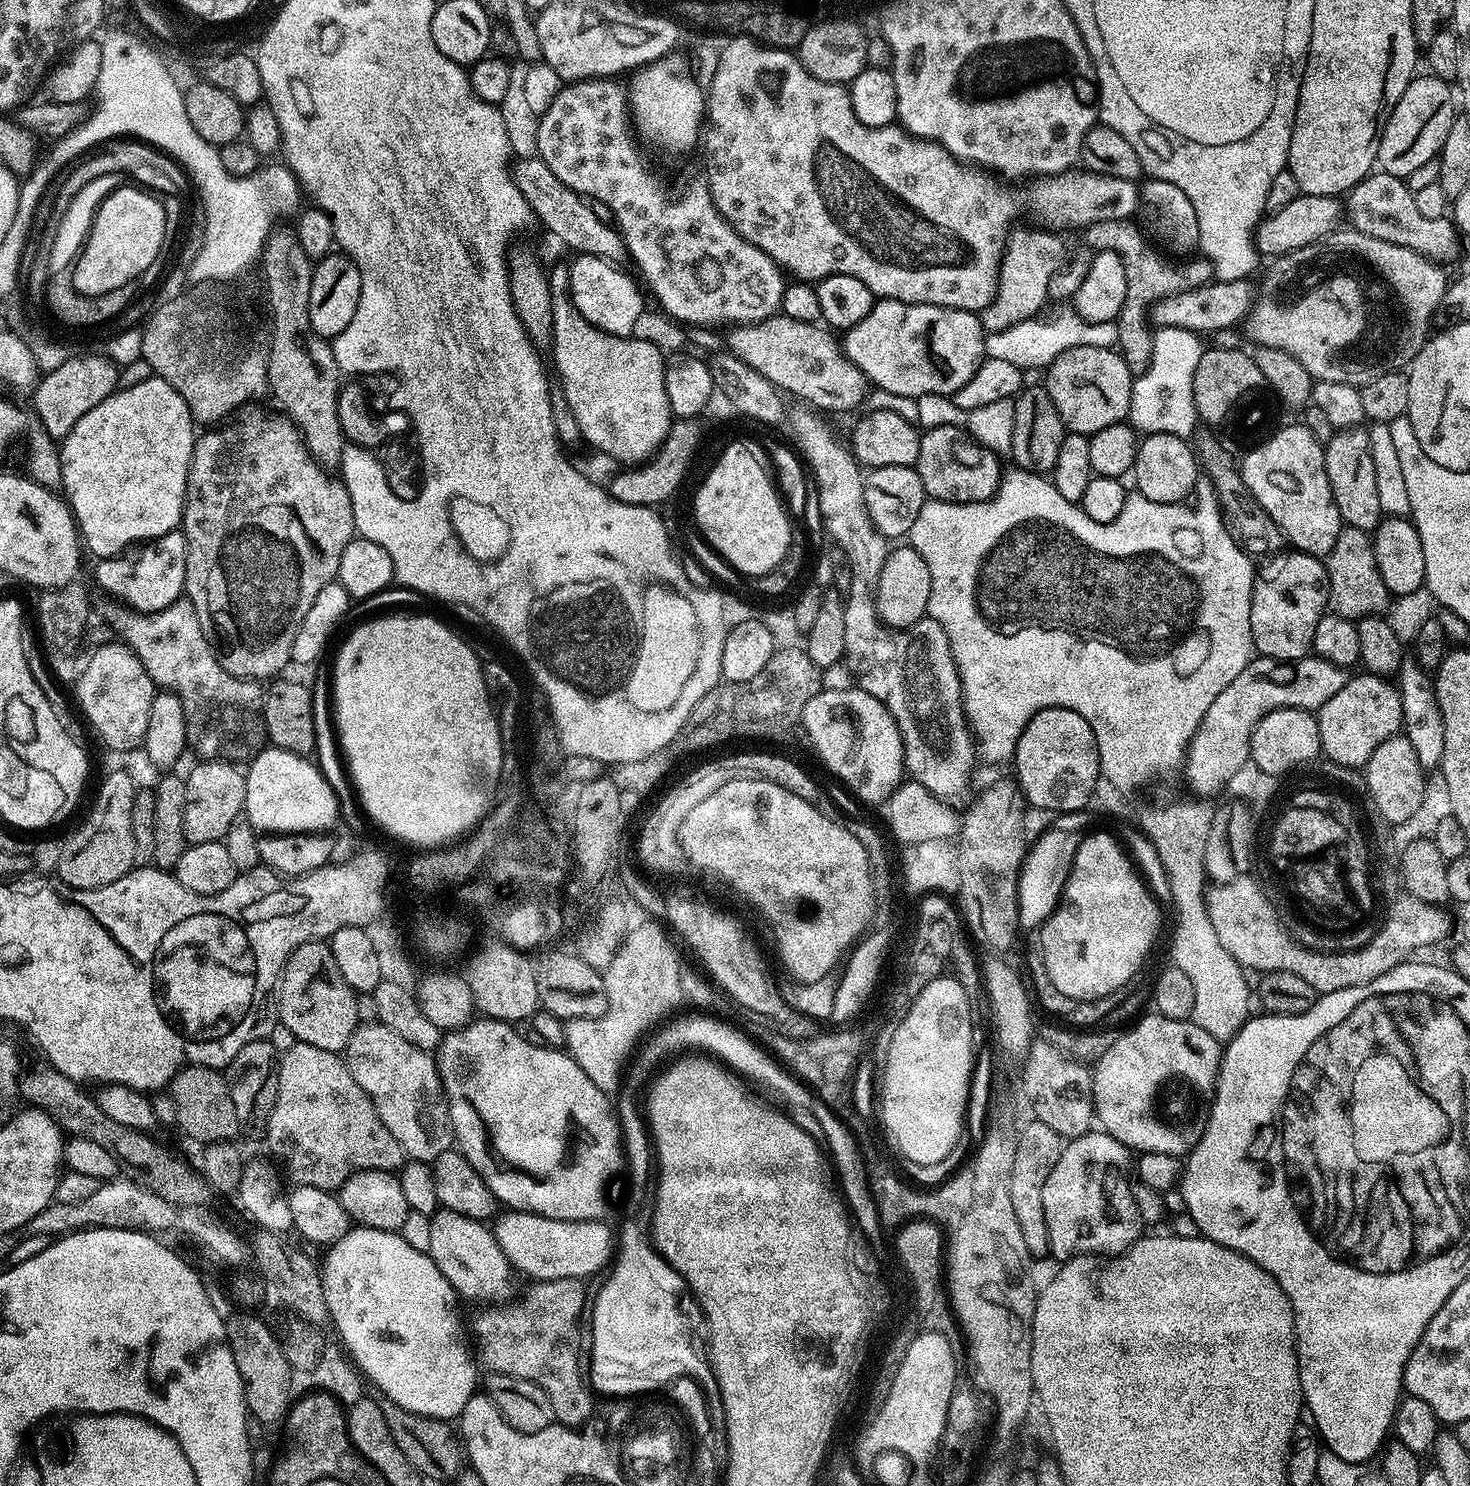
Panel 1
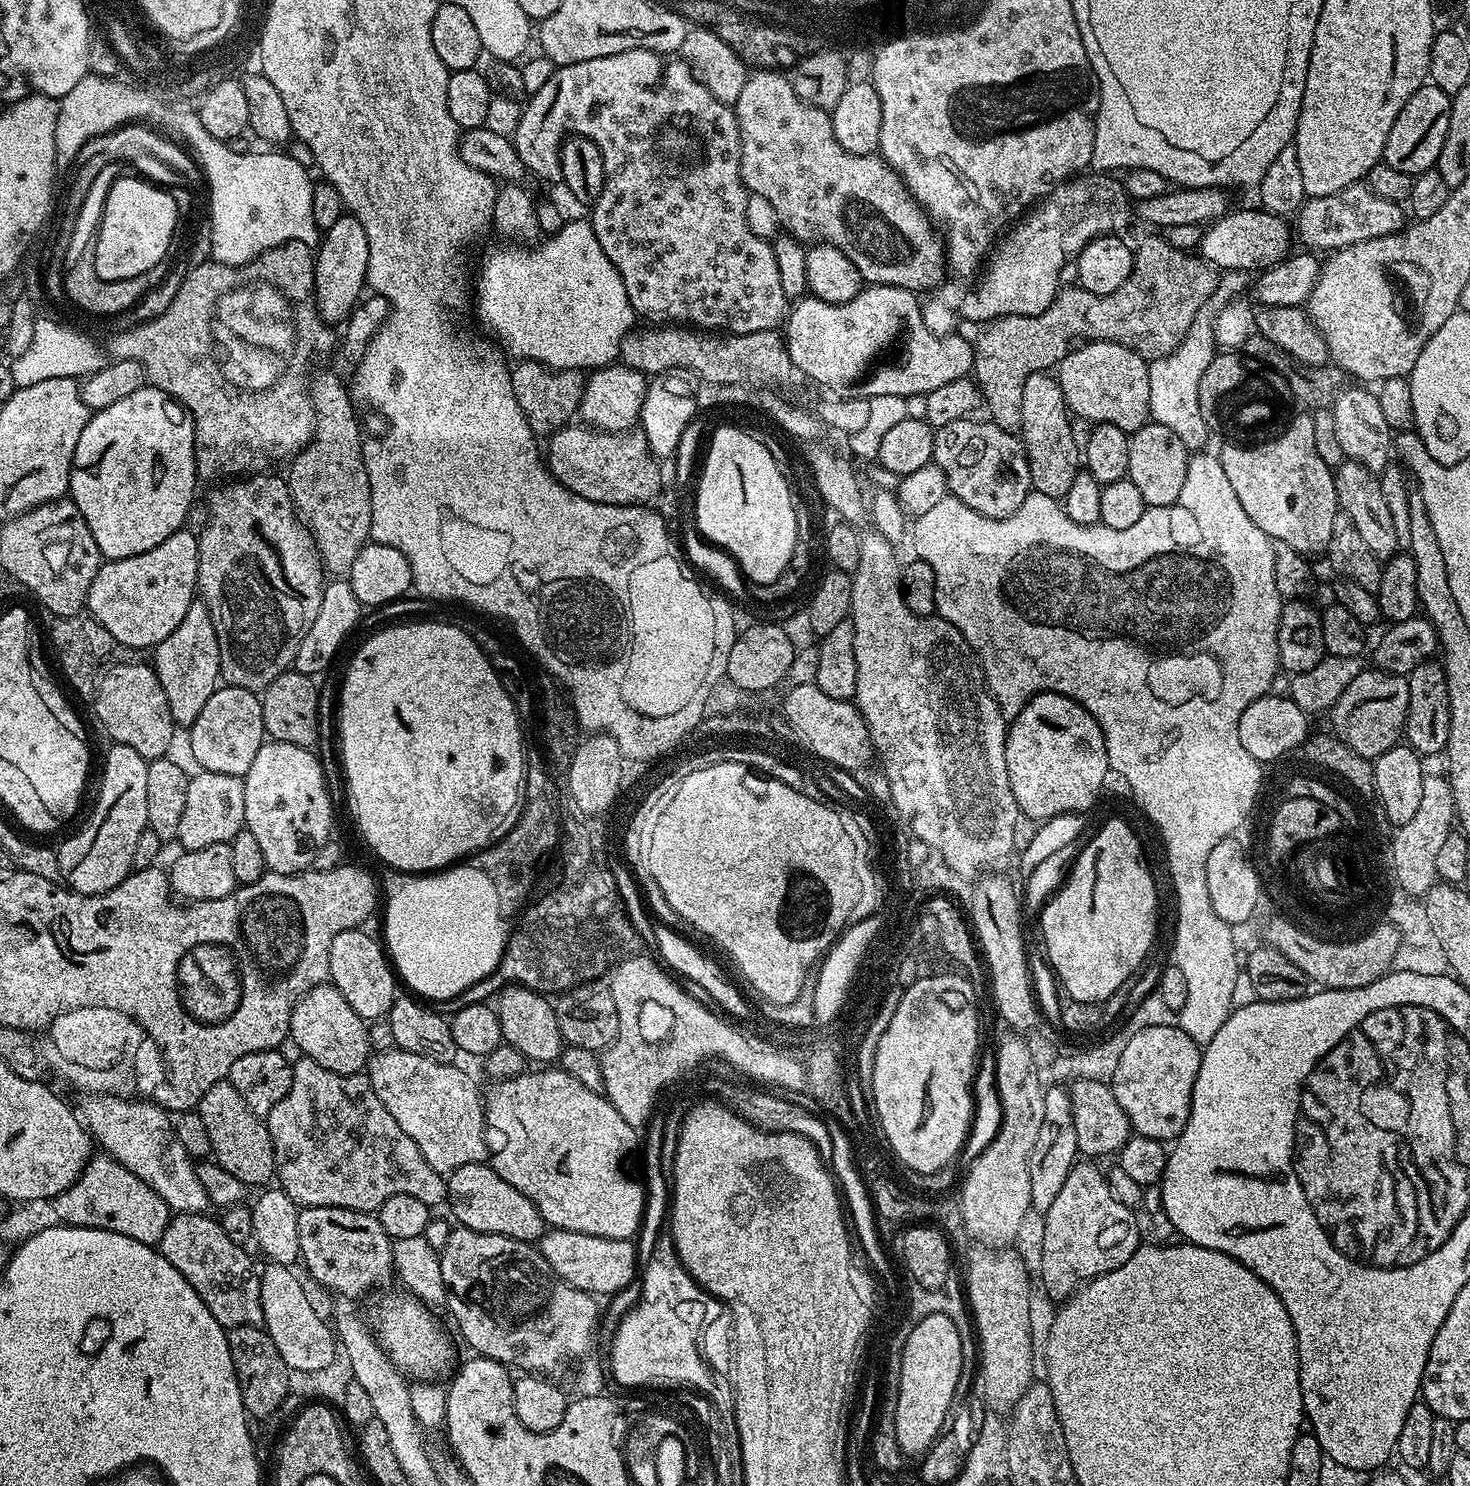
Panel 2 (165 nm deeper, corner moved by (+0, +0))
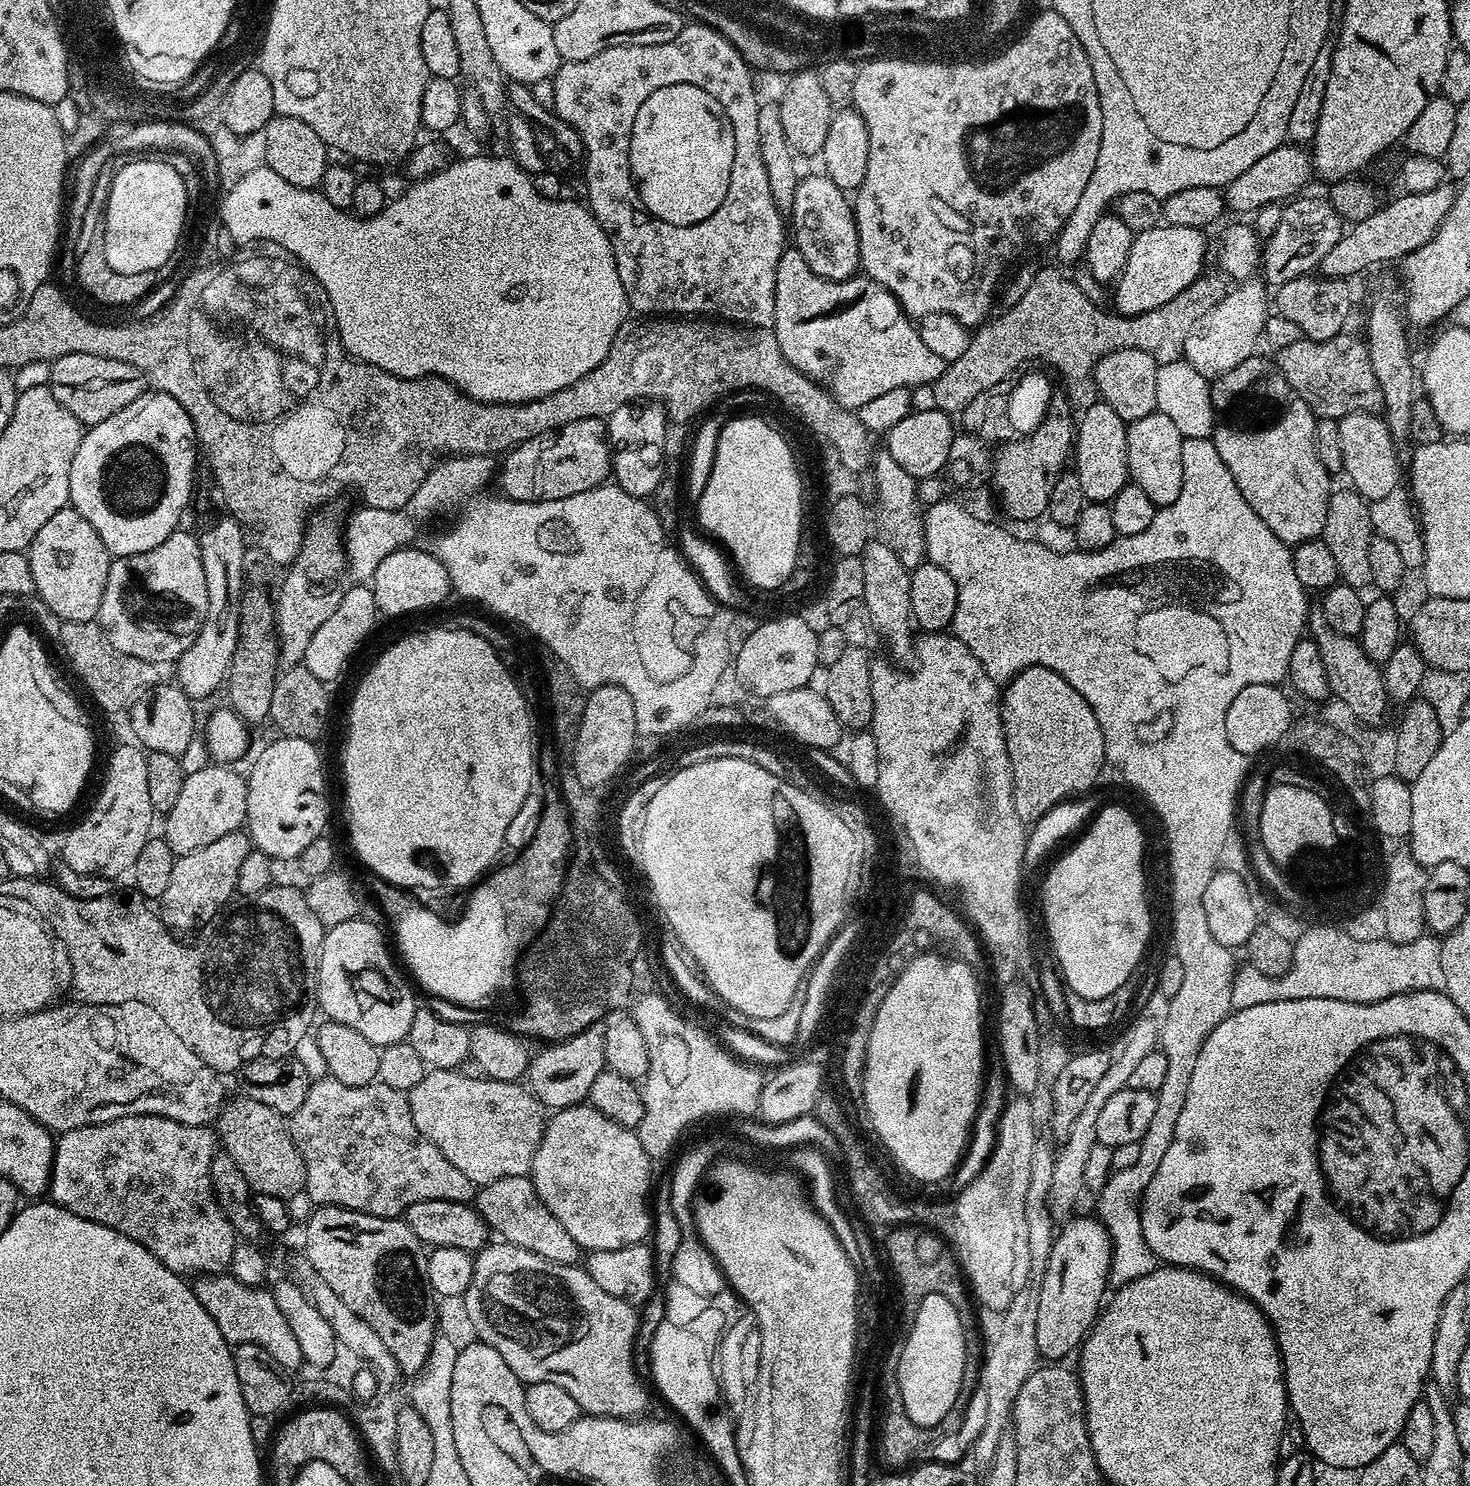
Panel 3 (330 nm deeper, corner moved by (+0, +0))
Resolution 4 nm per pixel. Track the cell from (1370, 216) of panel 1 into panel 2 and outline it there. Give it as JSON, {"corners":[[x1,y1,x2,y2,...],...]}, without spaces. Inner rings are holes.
{"corners":[[1367,183,1351,184,1332,195,1307,199,1297,211,1294,232,1297,241,1310,250,1333,252,1339,248,1373,240,1379,236,1389,236,1405,227,1405,209,1390,198,1381,198,1368,188]]}

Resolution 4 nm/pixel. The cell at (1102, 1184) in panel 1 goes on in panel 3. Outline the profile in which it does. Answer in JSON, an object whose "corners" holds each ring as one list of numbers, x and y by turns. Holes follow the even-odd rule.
{"corners":[[1073,1215,1059,1225,1056,1241,1050,1250,1048,1265,1044,1271,1044,1277,1040,1283,1038,1294,1038,1318,1036,1329,1038,1330,1038,1350,1041,1357,1048,1362,1060,1362,1063,1356,1068,1356,1077,1351,1080,1345,1092,1331,1097,1316,1102,1311,1102,1305,1106,1300,1106,1293,1110,1288,1112,1275,1112,1239,1104,1223,1095,1215]]}

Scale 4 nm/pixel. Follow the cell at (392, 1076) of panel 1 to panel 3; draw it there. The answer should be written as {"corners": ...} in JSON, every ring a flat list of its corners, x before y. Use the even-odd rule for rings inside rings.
{"corners":[[433,1068,425,1071,422,1082,406,1093,414,1118,414,1126,442,1154,454,1170,462,1170,466,1178,477,1186,498,1182,498,1178,528,1176,532,1159,538,1150,546,1127,546,1109,523,1083,510,1080,466,1078,464,1073,450,1068]]}

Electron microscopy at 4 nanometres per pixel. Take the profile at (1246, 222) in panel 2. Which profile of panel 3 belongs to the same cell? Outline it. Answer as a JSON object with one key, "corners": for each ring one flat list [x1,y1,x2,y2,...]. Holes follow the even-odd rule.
{"corners":[[1165,223,1145,232,1135,233,1130,246,1130,258,1126,258,1126,266,1114,282,1115,311,1121,316,1137,316,1146,314,1146,310,1158,310,1158,306,1166,306,1170,298,1178,298,1178,294,1182,294,1182,290,1186,290,1186,286,1193,284,1205,271,1204,259,1208,256,1208,240,1204,235,1205,233,1198,228]]}

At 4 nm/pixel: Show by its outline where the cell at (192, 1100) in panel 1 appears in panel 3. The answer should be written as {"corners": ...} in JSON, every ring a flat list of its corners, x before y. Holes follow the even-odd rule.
{"corners":[[241,1095,239,1099,229,1099,221,1108,220,1115,215,1117,219,1147,234,1158,253,1193,288,1202,292,1196,304,1191,306,1178,302,1154,298,1154,288,1132,288,1120,270,1106,254,1102,249,1096]]}

